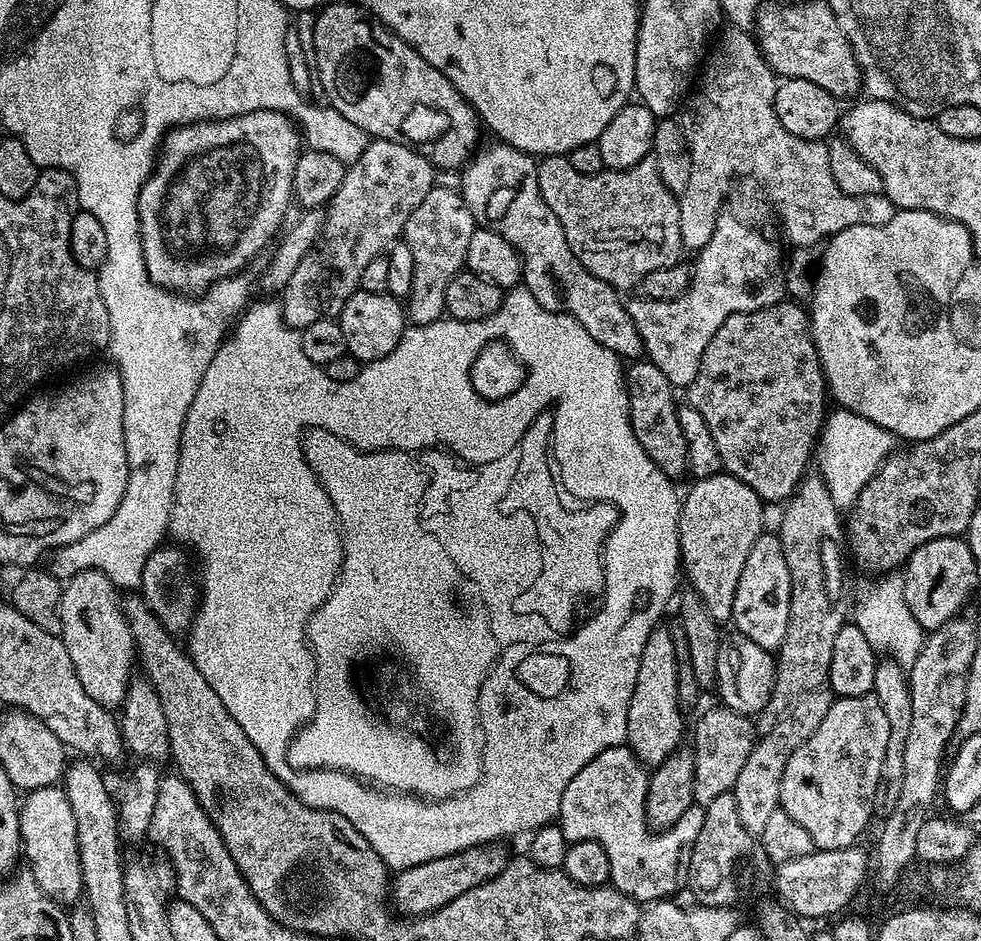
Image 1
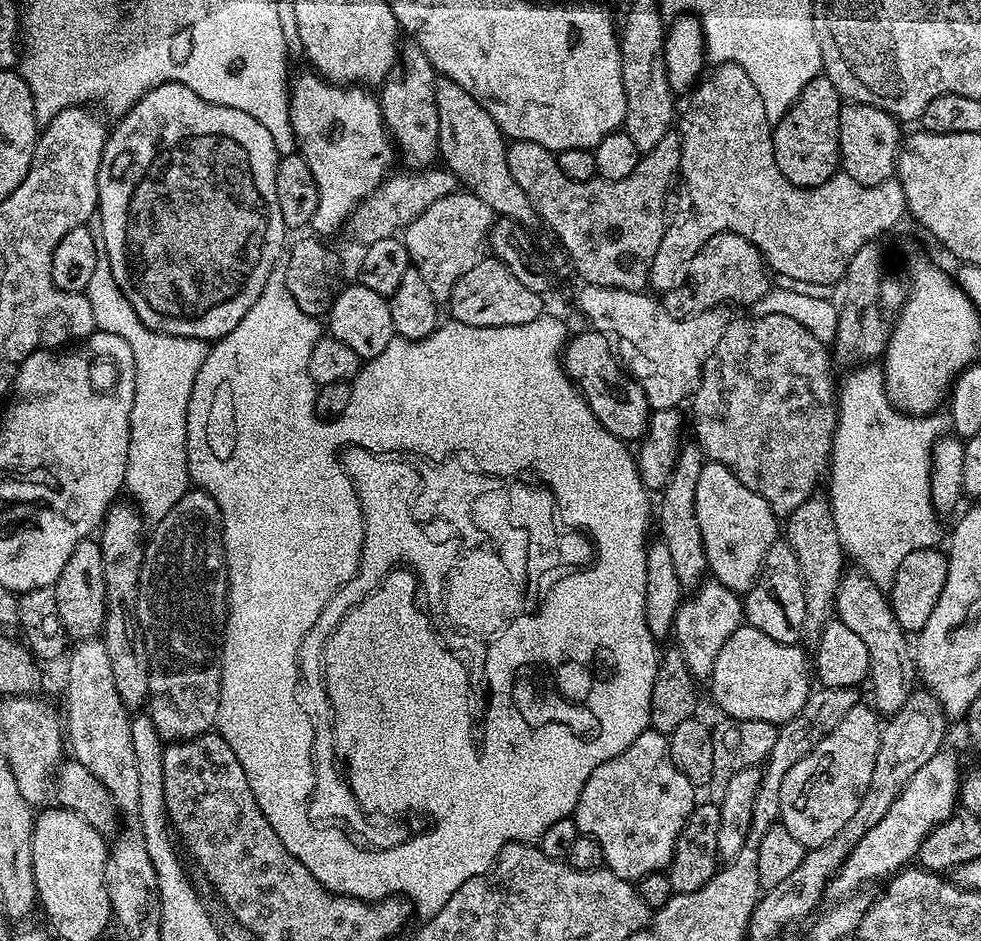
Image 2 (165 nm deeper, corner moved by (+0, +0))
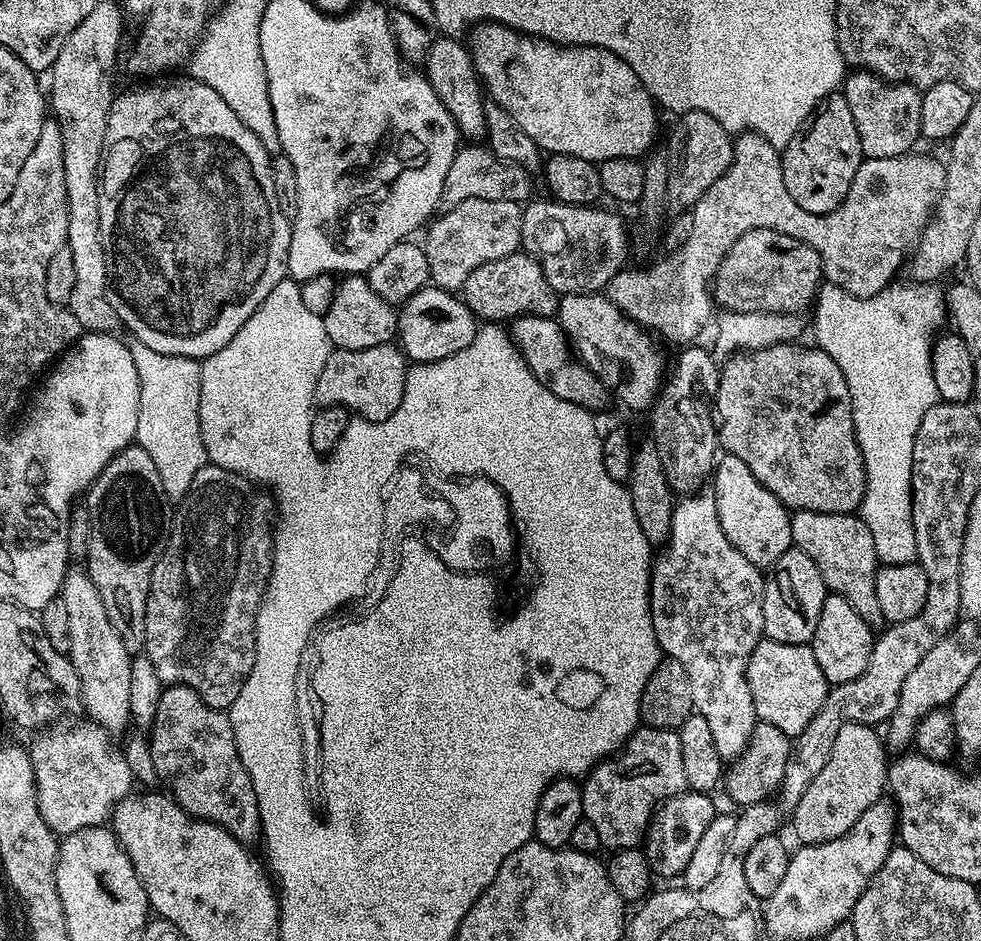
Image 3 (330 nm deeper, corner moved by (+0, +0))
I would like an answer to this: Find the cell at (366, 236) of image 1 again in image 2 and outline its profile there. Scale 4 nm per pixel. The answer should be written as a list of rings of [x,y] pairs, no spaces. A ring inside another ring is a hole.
[[[408,42],[399,49],[398,71],[384,81],[378,92],[384,125],[388,127],[395,147],[402,153],[402,160],[404,156],[412,170],[423,170],[435,165],[440,154],[438,106],[434,98],[437,79],[438,73],[430,58],[426,58],[417,44]]]

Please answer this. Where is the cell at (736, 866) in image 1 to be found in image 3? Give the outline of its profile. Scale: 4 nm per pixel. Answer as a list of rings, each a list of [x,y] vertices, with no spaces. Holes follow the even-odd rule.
[[[685,790],[665,800],[653,812],[648,831],[644,833],[642,851],[651,871],[657,877],[679,877],[684,873],[694,849],[698,847],[698,841],[702,839],[702,833],[706,831],[706,826],[710,826],[710,822],[718,815],[718,808],[712,799],[707,792]]]

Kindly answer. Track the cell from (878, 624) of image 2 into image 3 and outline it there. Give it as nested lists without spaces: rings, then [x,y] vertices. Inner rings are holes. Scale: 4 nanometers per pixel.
[[[793,511],[791,518],[793,545],[814,558],[814,566],[818,566],[818,574],[822,574],[829,593],[846,598],[846,602],[850,602],[850,606],[862,614],[872,629],[883,629],[886,621],[878,607],[878,594],[874,591],[878,567],[874,534],[870,534],[866,522],[862,522],[859,515],[847,512],[822,514]]]

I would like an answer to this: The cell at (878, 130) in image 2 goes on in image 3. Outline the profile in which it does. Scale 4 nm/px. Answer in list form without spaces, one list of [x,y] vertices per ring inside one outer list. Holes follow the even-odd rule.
[[[852,70],[842,81],[842,91],[850,104],[854,126],[858,130],[860,145],[867,158],[894,158],[913,151],[916,140],[921,139],[922,92],[913,84],[898,84],[880,79],[874,72]]]

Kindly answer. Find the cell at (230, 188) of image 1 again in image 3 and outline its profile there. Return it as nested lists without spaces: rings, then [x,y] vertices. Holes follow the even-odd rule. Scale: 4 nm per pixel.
[[[187,75],[164,78],[161,84],[152,84],[156,82],[144,82],[141,88],[136,88],[133,92],[124,92],[115,97],[108,111],[108,129],[106,130],[106,142],[104,143],[104,158],[100,170],[99,186],[100,186],[100,237],[102,238],[102,250],[106,254],[106,274],[108,275],[108,301],[112,309],[116,311],[116,317],[121,325],[132,331],[131,335],[138,342],[142,342],[150,350],[154,350],[158,354],[170,354],[171,356],[189,356],[191,360],[203,361],[204,357],[214,354],[218,350],[222,350],[222,346],[226,346],[226,342],[230,342],[230,338],[234,338],[234,334],[238,334],[238,330],[242,330],[242,326],[246,322],[246,318],[250,318],[250,314],[254,314],[258,310],[258,306],[262,302],[262,298],[266,298],[266,294],[270,294],[270,290],[274,290],[274,286],[278,286],[278,282],[285,279],[288,271],[288,251],[290,250],[290,234],[292,226],[289,220],[282,214],[282,210],[278,206],[278,198],[274,190],[274,178],[272,177],[272,161],[270,154],[262,146],[262,142],[258,142],[258,138],[251,130],[242,122],[242,118],[238,118],[238,114],[234,114],[234,110],[230,110],[230,106],[226,106],[226,101],[222,99],[222,94],[218,94],[218,90],[210,90],[210,86],[206,86],[200,80],[194,80]]]

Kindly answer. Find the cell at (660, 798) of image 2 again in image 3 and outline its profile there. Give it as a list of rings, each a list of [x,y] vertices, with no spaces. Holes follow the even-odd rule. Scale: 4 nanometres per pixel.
[[[640,726],[619,752],[600,761],[583,781],[580,793],[584,819],[598,830],[598,838],[605,849],[639,849],[653,812],[665,800],[687,788],[679,731]]]

